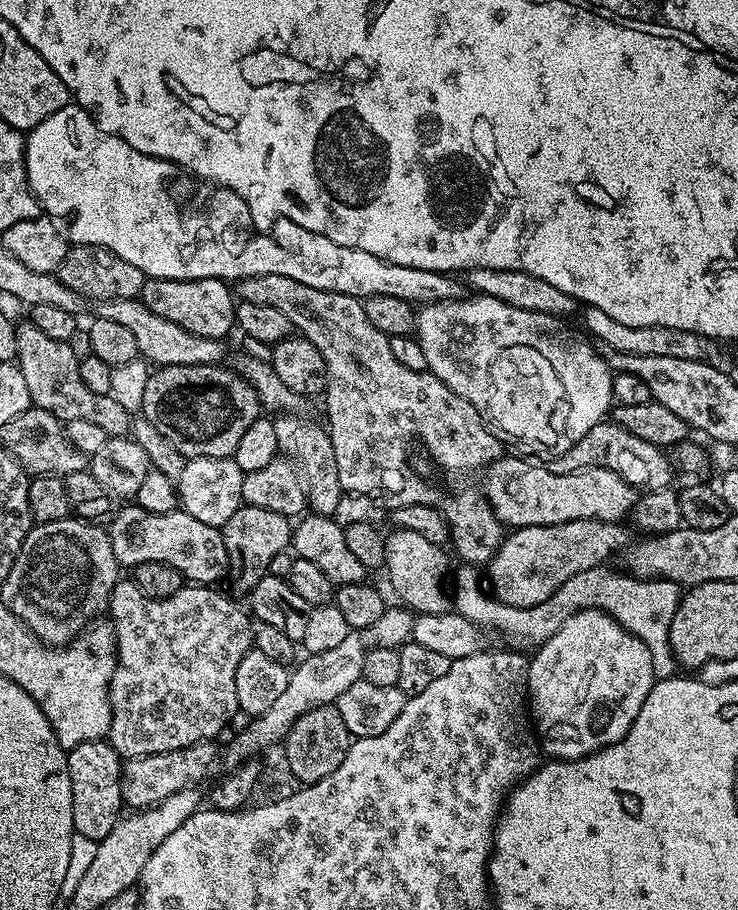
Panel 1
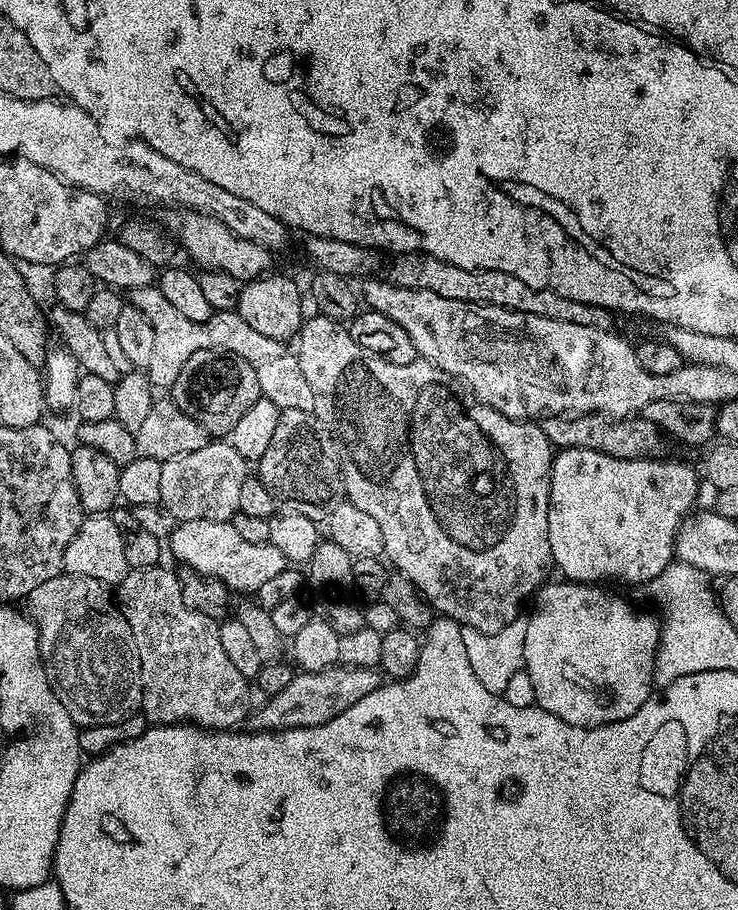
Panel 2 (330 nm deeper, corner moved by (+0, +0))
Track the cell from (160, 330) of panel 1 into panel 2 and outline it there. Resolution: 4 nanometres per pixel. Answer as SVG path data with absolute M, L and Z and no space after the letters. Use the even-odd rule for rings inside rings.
M152 284L131 289L130 302L135 308L142 310L142 314L150 318L150 326L154 326L154 351L146 371L156 390L172 389L182 366L186 366L186 358L190 358L190 354L198 354L198 350L219 348L221 352L233 352L238 358L246 358L255 365L266 362L266 358L278 358L286 352L285 341L266 338L266 334L254 330L254 326L250 326L250 322L246 322L246 318L242 318L234 310L213 311L206 322L190 322L190 318L178 314L178 309L166 302L162 290Z

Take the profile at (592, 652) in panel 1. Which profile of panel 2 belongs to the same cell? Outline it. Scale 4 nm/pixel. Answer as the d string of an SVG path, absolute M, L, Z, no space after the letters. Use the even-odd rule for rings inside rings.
M548 582L535 593L536 609L533 610L532 616L527 617L528 625L526 626L526 650L524 651L524 668L528 680L532 683L532 696L535 703L542 710L562 718L575 728L597 728L603 724L613 724L619 720L630 718L638 706L647 702L649 696L654 692L654 666L656 665L656 651L660 645L660 625L661 621L655 615L651 616L648 612L639 612L636 608L631 608L626 601L620 596L611 596L608 592L603 592L603 587L593 586L588 582L560 582L564 584L552 584Z

